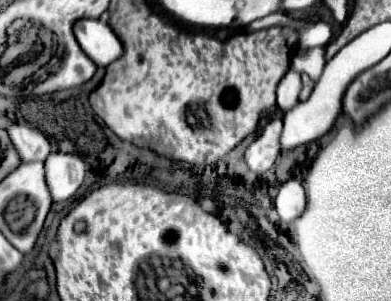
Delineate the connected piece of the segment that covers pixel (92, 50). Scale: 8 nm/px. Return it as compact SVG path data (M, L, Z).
M85 18L77 20L73 24L73 34L83 52L101 68L123 54L123 46L107 22Z

